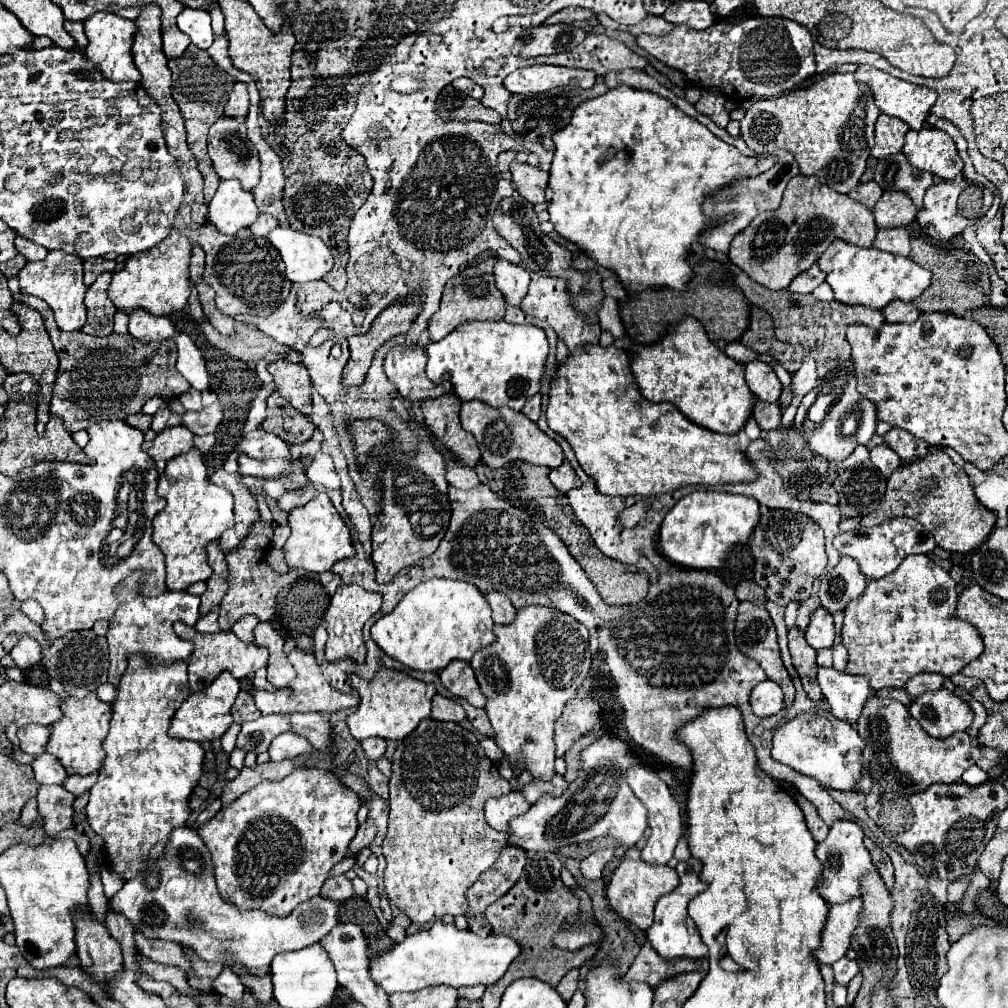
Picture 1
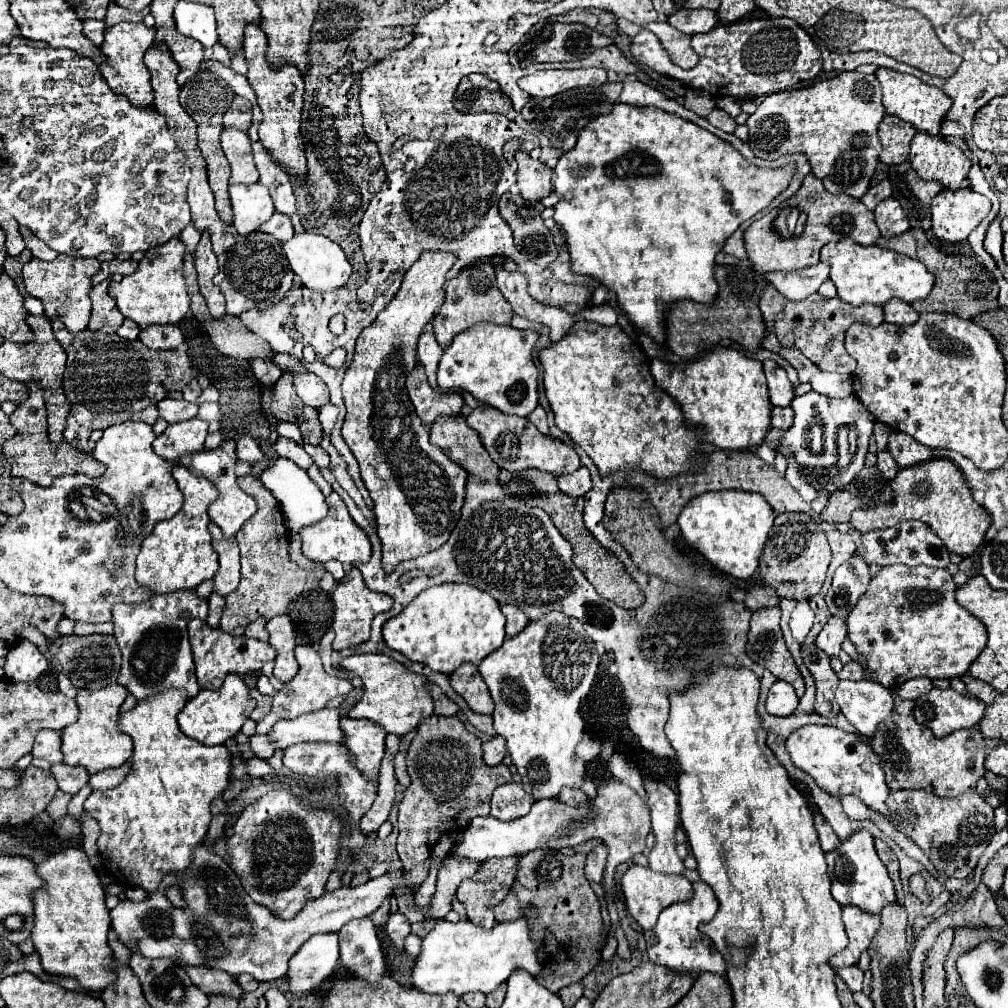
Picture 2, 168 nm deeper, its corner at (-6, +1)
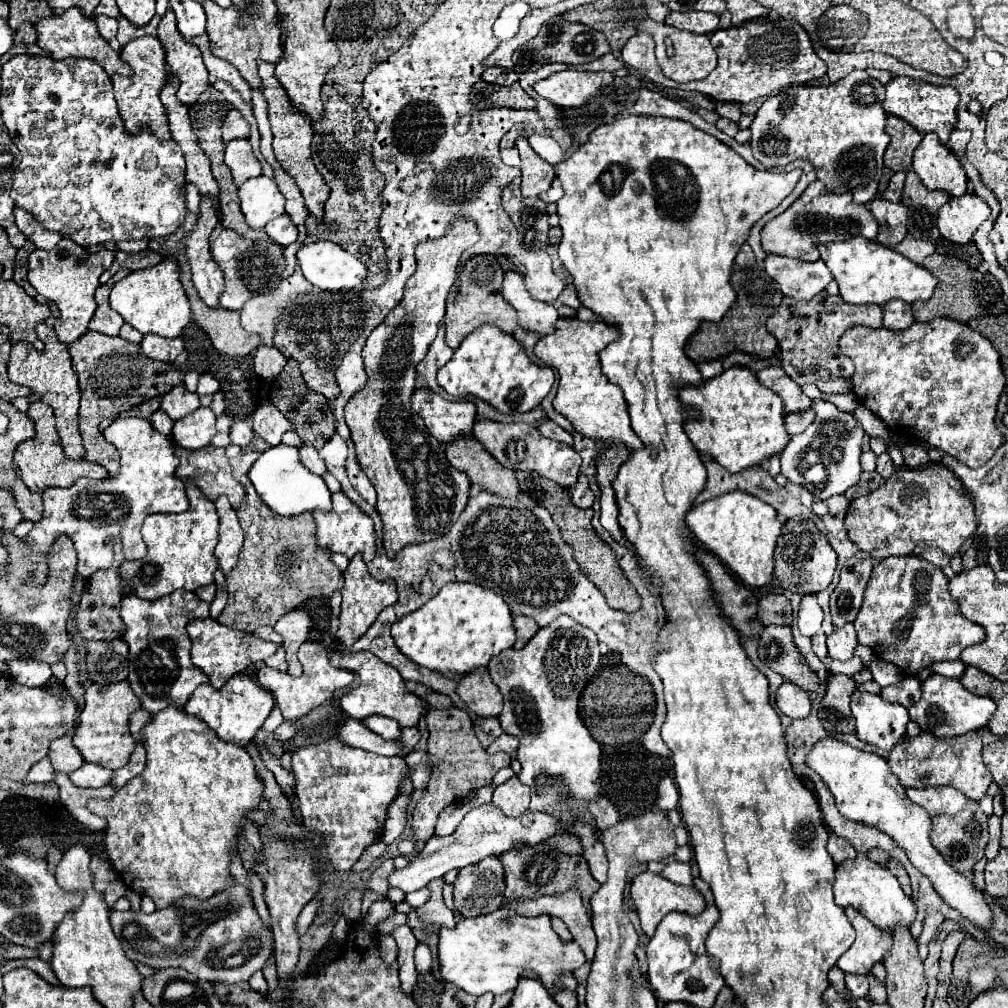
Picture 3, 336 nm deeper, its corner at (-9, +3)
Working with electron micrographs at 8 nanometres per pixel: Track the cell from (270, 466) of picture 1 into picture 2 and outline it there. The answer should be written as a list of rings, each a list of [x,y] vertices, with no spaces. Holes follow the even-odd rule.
[[[241,436],[237,440],[237,458],[247,462],[247,464],[257,464],[263,460],[263,450],[259,448],[259,444],[255,442],[255,438],[251,436]]]

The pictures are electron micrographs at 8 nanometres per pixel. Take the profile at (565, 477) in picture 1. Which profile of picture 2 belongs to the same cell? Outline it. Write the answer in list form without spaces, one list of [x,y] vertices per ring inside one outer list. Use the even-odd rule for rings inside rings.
[[[581,466],[579,470],[575,470],[573,474],[561,474],[559,476],[559,488],[561,492],[573,496],[573,498],[579,498],[579,496],[585,496],[585,492],[591,490],[591,476],[589,476],[589,470],[585,466]]]

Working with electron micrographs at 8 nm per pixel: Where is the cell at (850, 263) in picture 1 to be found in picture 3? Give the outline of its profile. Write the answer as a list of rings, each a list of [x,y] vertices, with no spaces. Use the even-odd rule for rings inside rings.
[[[850,238],[846,242],[824,244],[820,246],[820,258],[830,266],[830,272],[838,282],[840,296],[848,304],[884,306],[888,300],[894,298],[912,304],[916,300],[928,300],[938,284],[938,280],[922,266],[916,266],[912,260],[904,258],[892,248],[864,238]]]

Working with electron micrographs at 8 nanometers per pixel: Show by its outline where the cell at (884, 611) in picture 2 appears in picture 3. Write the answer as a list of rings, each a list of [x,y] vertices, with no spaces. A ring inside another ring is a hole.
[[[888,556],[872,570],[864,602],[854,620],[858,642],[870,646],[880,660],[896,664],[906,676],[940,660],[958,660],[960,650],[984,640],[986,630],[964,618],[948,592],[942,568],[920,556]]]

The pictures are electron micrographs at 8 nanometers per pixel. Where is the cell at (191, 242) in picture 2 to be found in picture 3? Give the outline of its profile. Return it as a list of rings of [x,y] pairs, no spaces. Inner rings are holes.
[[[186,182],[186,206],[190,212],[198,214],[198,204],[200,204],[200,192],[194,184]]]

